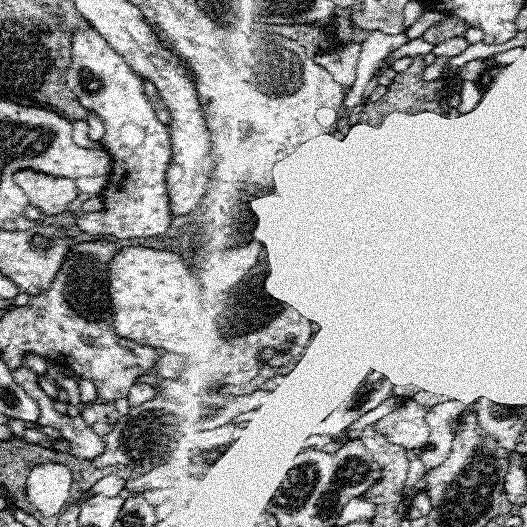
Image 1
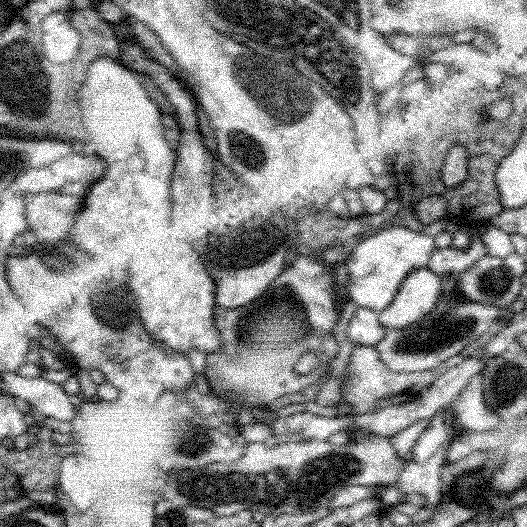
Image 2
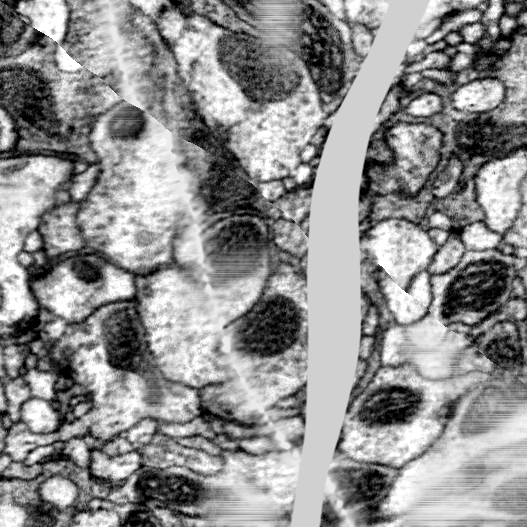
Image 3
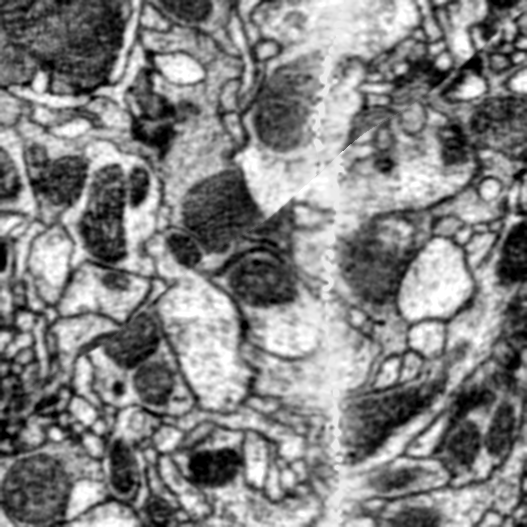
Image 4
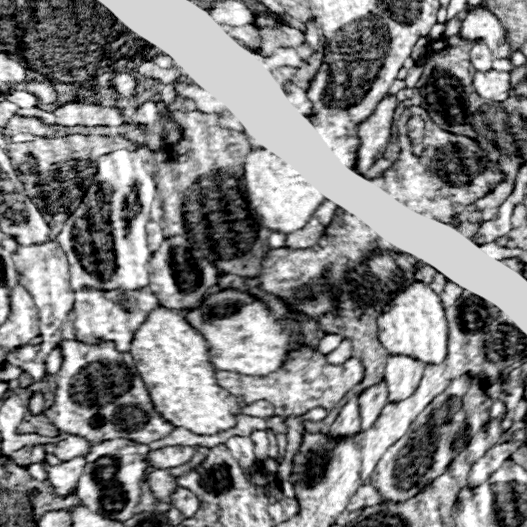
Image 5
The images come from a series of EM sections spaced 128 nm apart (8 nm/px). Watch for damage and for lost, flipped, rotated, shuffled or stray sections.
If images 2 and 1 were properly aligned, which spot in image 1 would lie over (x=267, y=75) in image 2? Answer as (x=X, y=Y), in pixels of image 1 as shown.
(x=263, y=54)

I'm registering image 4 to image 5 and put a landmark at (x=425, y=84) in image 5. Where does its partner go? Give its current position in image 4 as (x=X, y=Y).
(x=394, y=94)

